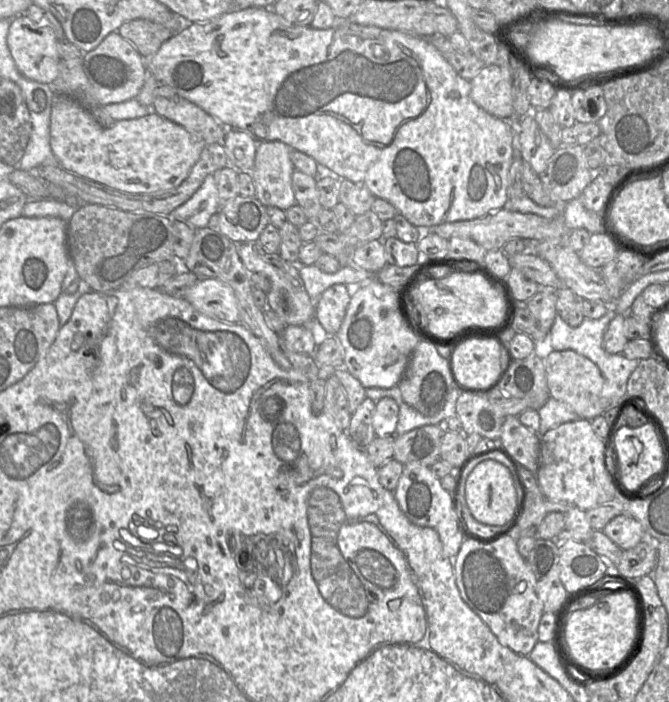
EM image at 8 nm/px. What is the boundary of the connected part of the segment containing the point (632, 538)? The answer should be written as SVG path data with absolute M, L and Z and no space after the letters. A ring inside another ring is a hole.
M619 513L611 519L602 531L622 551L637 546L645 535L642 525L631 516L623 513Z

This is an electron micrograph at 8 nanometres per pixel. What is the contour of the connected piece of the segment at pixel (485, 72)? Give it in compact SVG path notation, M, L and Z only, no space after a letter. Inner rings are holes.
M497 64L484 65L470 83L470 97L480 108L502 120L513 119L510 74Z

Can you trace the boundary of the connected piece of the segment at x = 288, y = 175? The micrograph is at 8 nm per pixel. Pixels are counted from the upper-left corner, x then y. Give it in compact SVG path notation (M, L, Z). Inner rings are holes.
M264 141L258 144L250 173L256 198L265 206L274 206L285 211L296 204L292 187L295 167L291 161L291 151L282 141Z

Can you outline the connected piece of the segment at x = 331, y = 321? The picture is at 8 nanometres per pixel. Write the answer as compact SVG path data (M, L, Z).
M335 284L315 301L315 319L327 335L335 336L339 331L352 297L352 289L343 284Z

